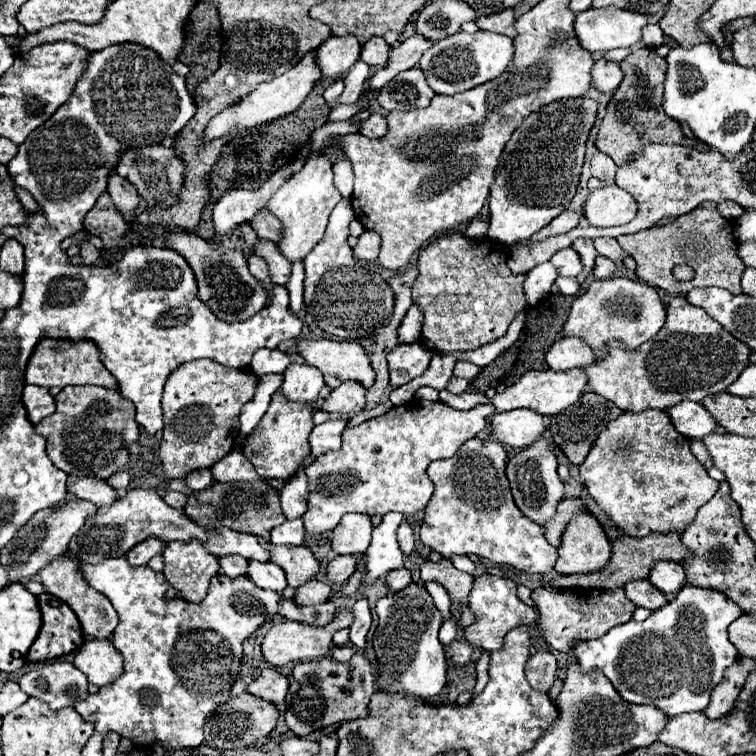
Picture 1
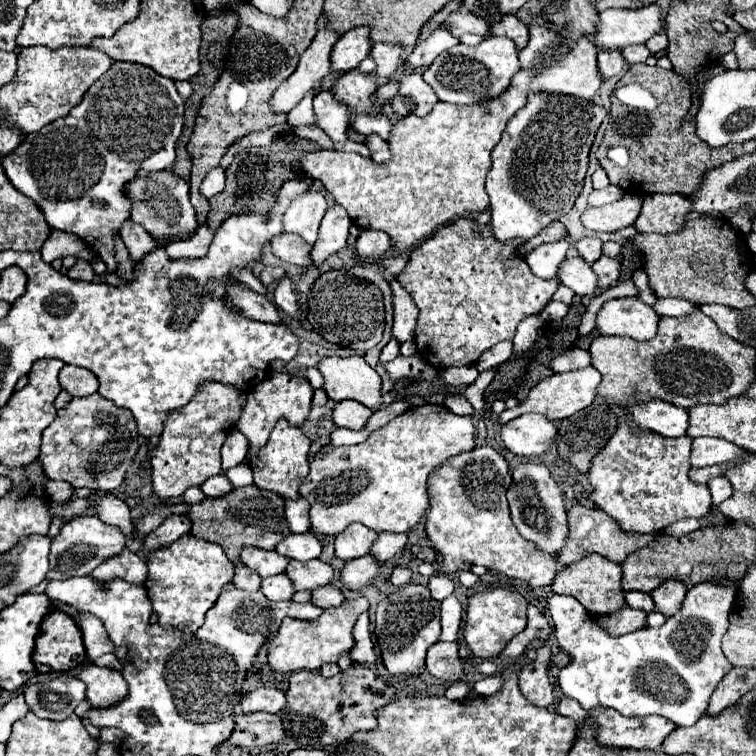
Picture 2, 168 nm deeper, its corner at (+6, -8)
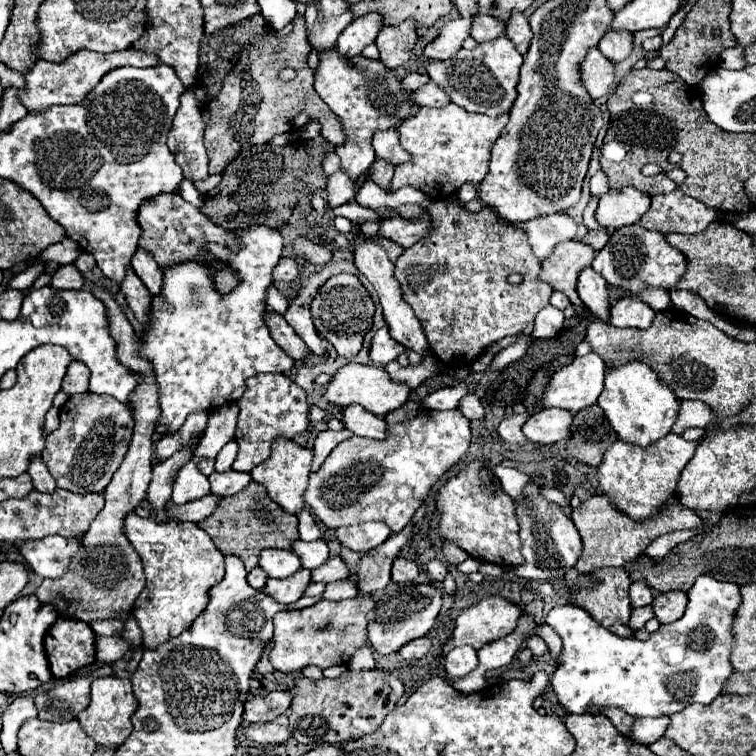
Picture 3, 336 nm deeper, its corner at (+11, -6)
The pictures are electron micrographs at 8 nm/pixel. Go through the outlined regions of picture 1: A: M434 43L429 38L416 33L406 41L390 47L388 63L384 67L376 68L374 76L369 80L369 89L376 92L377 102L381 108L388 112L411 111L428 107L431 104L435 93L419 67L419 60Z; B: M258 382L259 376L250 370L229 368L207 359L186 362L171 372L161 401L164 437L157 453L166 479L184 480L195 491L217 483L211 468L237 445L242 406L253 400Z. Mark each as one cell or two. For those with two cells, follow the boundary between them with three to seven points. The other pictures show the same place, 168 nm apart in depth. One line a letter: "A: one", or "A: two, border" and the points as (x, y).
A: two, border (418, 67), (410, 67), (400, 71), (376, 92)
B: two, border (210, 469), (204, 467), (191, 471), (184, 480)

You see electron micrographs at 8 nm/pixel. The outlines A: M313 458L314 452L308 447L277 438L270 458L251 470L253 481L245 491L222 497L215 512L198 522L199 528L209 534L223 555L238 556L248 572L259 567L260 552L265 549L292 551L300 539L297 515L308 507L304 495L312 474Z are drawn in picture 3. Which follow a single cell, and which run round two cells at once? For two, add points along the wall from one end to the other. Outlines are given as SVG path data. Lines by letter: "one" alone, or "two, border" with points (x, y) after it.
A: two, border (253, 481), (260, 483), (283, 509), (296, 515)

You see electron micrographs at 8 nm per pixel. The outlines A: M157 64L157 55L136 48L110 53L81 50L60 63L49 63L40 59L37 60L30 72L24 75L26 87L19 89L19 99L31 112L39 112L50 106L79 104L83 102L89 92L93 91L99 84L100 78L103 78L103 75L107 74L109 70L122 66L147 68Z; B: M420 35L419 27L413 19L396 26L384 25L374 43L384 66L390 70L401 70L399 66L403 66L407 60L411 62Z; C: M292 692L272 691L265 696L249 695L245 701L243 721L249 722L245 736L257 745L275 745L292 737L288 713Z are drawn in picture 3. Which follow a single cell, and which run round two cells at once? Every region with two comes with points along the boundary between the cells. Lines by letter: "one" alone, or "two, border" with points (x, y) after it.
A: one
B: one
C: two, border (285, 715), (281, 714), (264, 723), (250, 724)

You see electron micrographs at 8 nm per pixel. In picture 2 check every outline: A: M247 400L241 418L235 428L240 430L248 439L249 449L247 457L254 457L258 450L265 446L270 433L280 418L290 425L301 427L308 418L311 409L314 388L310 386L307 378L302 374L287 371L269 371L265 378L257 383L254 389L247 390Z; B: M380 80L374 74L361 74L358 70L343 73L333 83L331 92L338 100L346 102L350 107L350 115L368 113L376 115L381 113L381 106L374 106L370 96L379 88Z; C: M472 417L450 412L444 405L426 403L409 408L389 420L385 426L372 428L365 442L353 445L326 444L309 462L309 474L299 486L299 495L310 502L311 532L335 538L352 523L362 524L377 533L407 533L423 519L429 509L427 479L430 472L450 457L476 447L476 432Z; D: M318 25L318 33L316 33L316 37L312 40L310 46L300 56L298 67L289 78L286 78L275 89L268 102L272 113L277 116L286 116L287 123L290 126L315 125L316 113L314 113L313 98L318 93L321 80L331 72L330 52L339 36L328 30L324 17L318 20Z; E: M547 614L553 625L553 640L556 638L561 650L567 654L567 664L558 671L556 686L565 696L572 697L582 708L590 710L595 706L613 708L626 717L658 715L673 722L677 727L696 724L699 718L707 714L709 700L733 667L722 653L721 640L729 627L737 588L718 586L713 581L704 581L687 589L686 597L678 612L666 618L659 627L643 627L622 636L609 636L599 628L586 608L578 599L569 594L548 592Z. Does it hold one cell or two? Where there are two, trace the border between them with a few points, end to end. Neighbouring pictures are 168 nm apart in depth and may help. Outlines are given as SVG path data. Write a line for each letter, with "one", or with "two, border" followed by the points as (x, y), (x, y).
A: one
B: one
C: one
D: two, border (320, 83), (311, 89), (286, 116)
E: one

